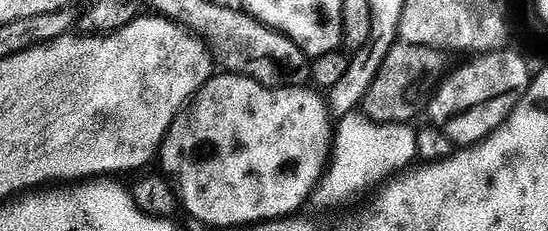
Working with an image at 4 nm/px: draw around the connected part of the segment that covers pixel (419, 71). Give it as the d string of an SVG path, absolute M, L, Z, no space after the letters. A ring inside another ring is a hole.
M397 41L377 68L377 74L373 76L373 83L370 84L362 103L363 113L375 122L387 122L390 115L396 120L412 120L408 118L414 117L420 109L423 111L429 105L437 87L444 81L449 69L444 57L445 51L435 46ZM388 110L392 114L388 114Z

